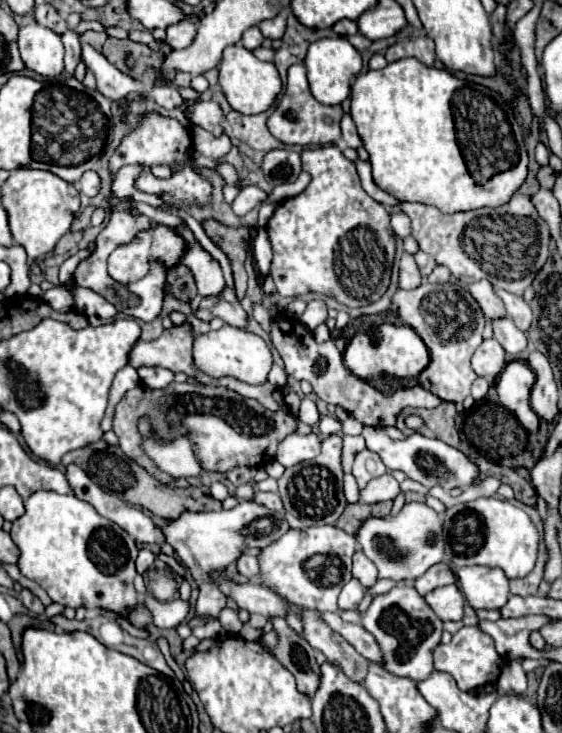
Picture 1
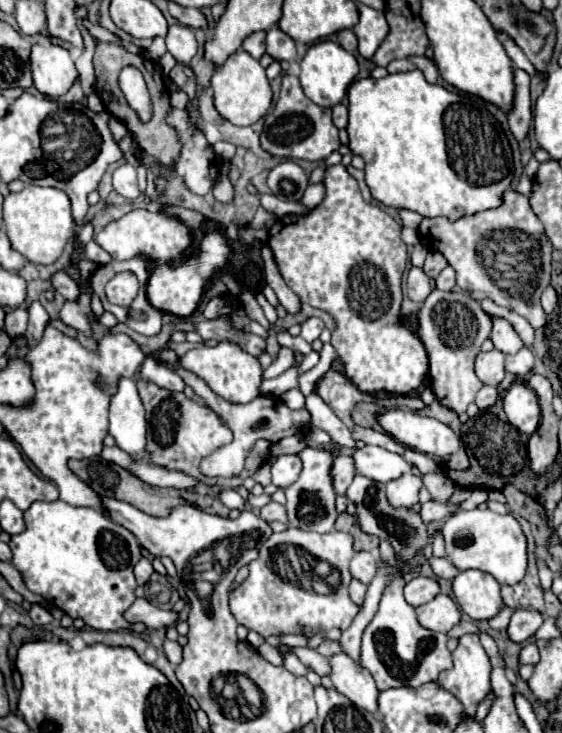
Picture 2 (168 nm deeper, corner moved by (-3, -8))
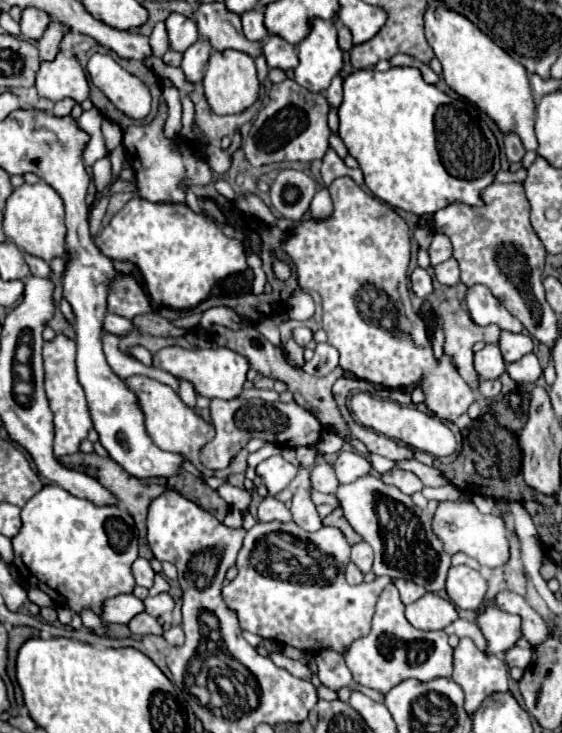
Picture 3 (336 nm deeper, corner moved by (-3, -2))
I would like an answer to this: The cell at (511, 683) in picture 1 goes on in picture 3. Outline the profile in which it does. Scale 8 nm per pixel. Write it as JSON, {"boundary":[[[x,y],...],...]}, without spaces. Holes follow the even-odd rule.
{"boundary":[[[456,619],[456,621],[454,621],[454,623],[450,623],[444,631],[446,631],[448,635],[456,633],[458,637],[470,637],[470,639],[476,643],[476,647],[478,647],[480,651],[484,651],[484,649],[486,649],[486,639],[482,637],[482,633],[480,633],[480,629],[476,627],[476,623],[474,623],[474,621]]]}

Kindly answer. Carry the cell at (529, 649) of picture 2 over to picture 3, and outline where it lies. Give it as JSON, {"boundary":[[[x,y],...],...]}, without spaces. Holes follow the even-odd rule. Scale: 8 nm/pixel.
{"boundary":[[[512,647],[506,651],[504,655],[504,663],[508,667],[520,667],[520,669],[526,669],[532,661],[532,649],[520,649],[520,647]]]}

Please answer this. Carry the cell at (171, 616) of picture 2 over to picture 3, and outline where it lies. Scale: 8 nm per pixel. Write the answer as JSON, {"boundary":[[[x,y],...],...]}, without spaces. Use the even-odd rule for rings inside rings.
{"boundary":[[[120,595],[104,601],[102,619],[108,623],[122,623],[126,625],[134,615],[144,611],[144,603],[134,595]]]}

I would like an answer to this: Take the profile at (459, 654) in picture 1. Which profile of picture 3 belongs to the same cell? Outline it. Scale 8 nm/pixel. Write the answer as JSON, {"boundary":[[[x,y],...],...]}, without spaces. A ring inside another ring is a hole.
{"boundary":[[[460,639],[452,657],[452,679],[466,693],[464,709],[472,715],[482,701],[496,693],[508,691],[508,669],[502,659],[484,655],[472,639]]]}

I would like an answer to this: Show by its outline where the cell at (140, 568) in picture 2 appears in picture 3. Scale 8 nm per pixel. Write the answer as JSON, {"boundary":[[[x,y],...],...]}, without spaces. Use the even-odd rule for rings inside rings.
{"boundary":[[[138,557],[134,563],[132,563],[132,575],[134,575],[134,581],[136,585],[142,585],[146,589],[152,587],[152,581],[154,581],[154,571],[150,567],[150,563],[142,557]]]}

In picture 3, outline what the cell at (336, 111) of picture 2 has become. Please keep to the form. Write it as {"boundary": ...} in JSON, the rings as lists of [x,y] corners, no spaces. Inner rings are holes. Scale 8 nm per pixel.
{"boundary":[[[336,75],[330,83],[330,87],[326,89],[326,99],[330,103],[330,107],[340,107],[342,103],[342,77]]]}

